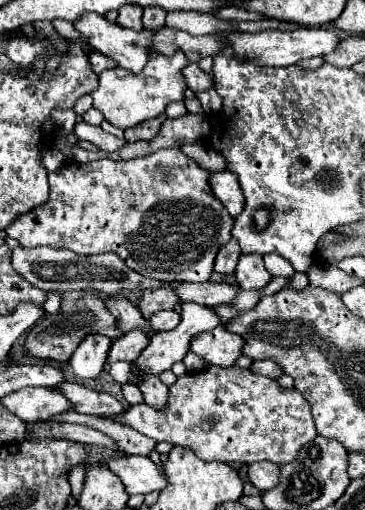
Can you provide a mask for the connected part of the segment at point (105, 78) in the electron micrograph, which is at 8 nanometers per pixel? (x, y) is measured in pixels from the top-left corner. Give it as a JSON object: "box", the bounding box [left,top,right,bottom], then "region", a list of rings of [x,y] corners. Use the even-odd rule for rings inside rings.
{"box":[91,50,187,130],"region":[[[177,50],[173,56],[153,56],[149,58],[147,66],[143,68],[141,74],[131,74],[123,68],[113,68],[113,70],[103,70],[99,74],[99,86],[97,90],[91,92],[93,98],[93,108],[97,108],[107,122],[113,126],[127,130],[133,126],[139,126],[145,120],[157,118],[159,114],[165,112],[169,102],[183,100],[185,92],[185,80],[181,70],[187,66],[187,58],[181,50]]]}

